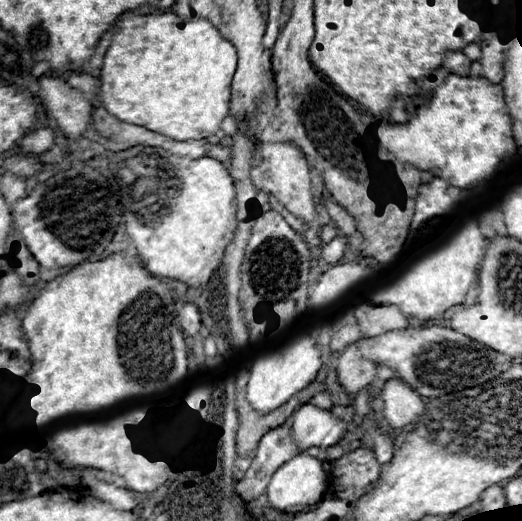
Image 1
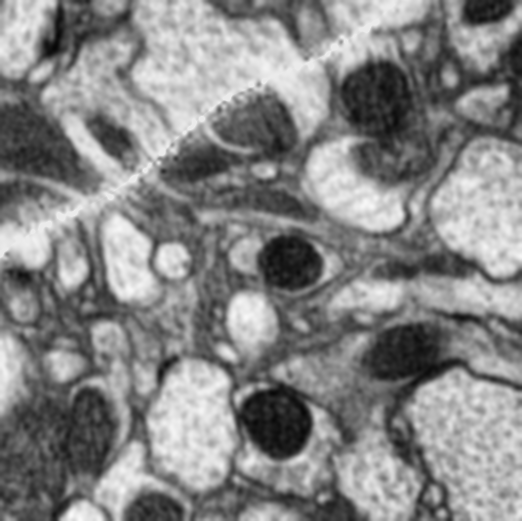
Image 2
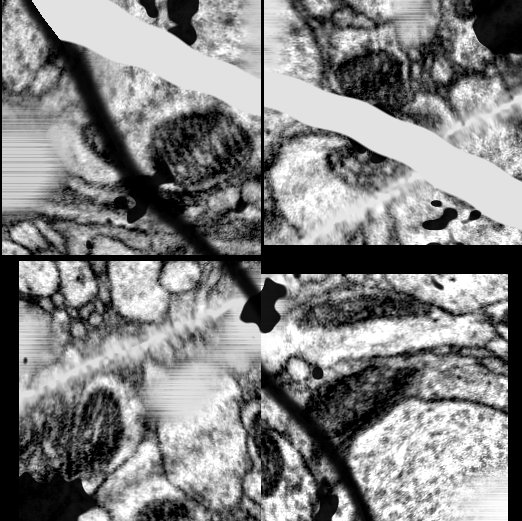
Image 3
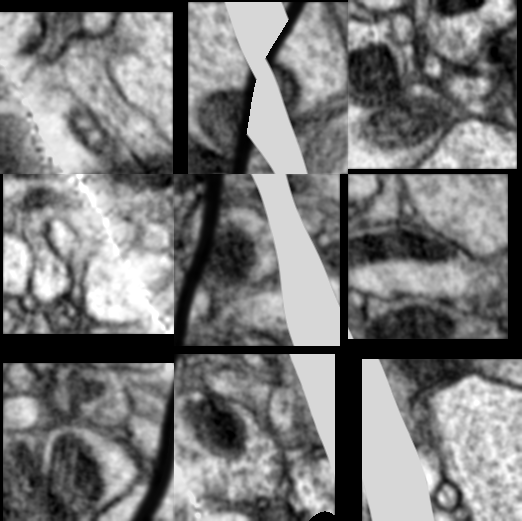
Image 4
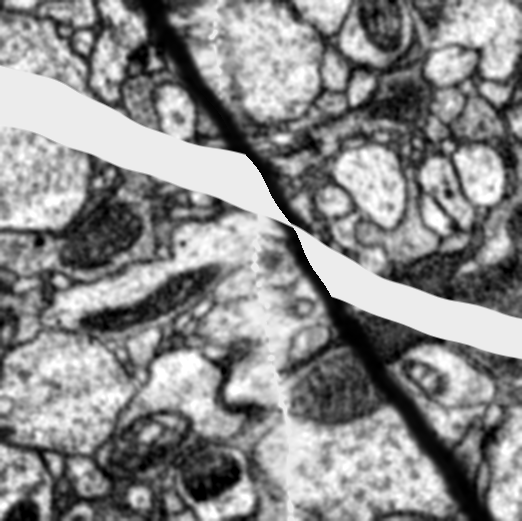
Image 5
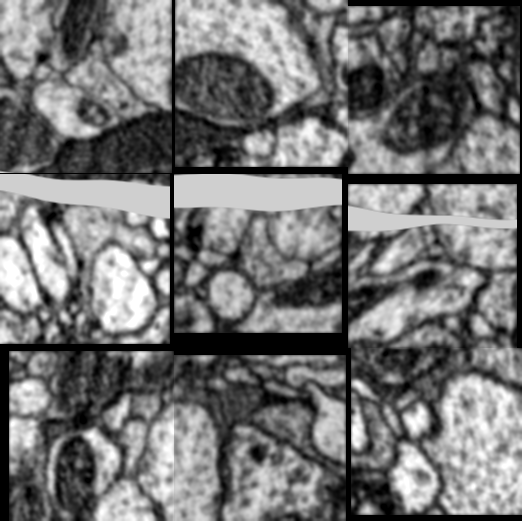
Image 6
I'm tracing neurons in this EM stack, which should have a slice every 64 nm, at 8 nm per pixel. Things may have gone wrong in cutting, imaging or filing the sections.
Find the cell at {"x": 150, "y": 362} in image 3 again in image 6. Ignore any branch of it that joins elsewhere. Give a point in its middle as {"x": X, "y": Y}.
{"x": 132, "y": 441}

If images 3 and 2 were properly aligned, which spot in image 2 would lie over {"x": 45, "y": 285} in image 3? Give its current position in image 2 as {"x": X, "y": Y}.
{"x": 38, "y": 260}

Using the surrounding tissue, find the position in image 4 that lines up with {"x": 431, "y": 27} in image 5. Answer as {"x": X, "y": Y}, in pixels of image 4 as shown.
{"x": 19, "y": 457}

